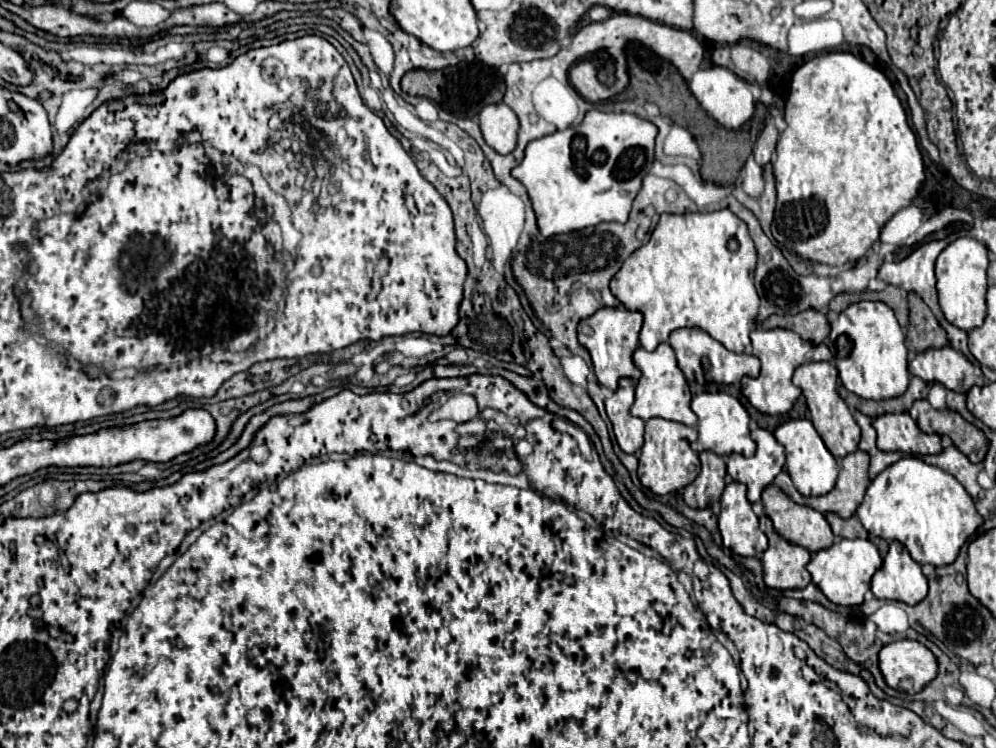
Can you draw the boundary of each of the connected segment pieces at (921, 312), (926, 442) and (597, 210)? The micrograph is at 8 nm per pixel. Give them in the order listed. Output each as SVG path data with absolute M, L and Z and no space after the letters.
M909 293L909 327L907 327L907 343L915 353L925 349L939 349L947 345L947 333L937 323L931 309L917 293Z
M885 413L873 421L877 447L881 451L901 451L907 455L941 453L941 437L923 433L909 413Z
M591 109L587 111L581 125L567 127L563 131L555 131L531 141L525 149L523 161L511 171L511 175L521 181L529 193L541 235L551 237L559 233L579 231L603 221L625 223L631 211L631 203L641 189L643 175L649 173L651 163L655 161L655 137L657 127L645 119L639 119L631 113L605 113Z

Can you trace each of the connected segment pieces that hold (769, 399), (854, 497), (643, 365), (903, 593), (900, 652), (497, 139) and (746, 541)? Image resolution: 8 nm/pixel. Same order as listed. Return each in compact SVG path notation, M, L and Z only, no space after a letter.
M755 329L751 333L751 345L753 345L753 355L759 357L761 361L761 373L759 373L759 378L753 379L753 382L758 381L759 383L755 382L746 387L745 396L755 409L767 415L787 413L797 401L797 397L801 395L801 389L797 389L791 381L791 375L799 365L809 363L809 361L831 361L833 359L827 345L807 343L795 331L789 331L789 329L771 329L771 331Z
M855 451L851 455L845 455L842 459L838 461L839 465L839 474L837 477L837 485L833 491L829 491L827 495L821 495L821 497L801 497L801 493L795 489L791 477L789 477L787 471L781 471L773 483L777 487L781 487L789 497L799 505L807 505L815 511L821 511L821 513L837 513L841 515L843 519L851 517L857 507L861 505L863 497L865 497L865 491L867 491L867 485L869 485L869 477L867 477L867 469L869 469L869 455L865 451Z
M659 343L655 351L645 351L643 347L637 347L637 351L633 353L633 361L641 369L643 375L637 383L635 403L631 407L631 413L643 421L653 419L653 417L661 417L661 419L679 421L689 427L695 427L697 415L691 411L691 391L689 391L683 371L677 367L677 359L675 359L671 345Z
M893 541L881 569L873 575L871 591L877 599L917 605L925 599L929 585L921 565L911 559L909 551L899 541Z
M903 639L881 649L879 669L889 687L919 693L937 677L937 659L919 641Z
M505 103L487 105L479 113L479 127L489 147L493 147L497 153L507 155L517 147L519 119Z
M729 483L721 497L721 513L719 513L719 531L723 535L723 547L741 555L741 557L761 557L767 547L767 537L759 531L759 519L751 509L747 499L747 487L743 483Z

